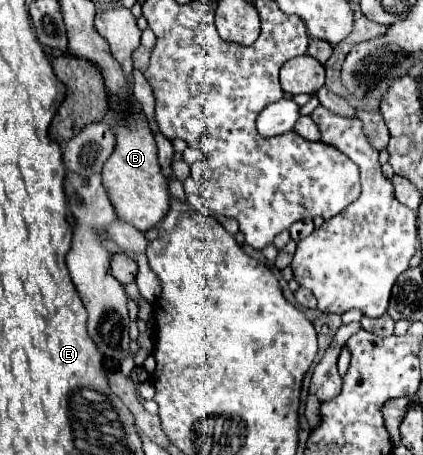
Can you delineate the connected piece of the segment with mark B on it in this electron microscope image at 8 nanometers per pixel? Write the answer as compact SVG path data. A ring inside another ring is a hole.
M132 114L132 118L124 118L116 126L116 148L102 168L102 184L116 210L116 216L122 222L132 224L136 230L146 232L166 216L170 208L170 196L166 178L162 176L156 160L154 136L148 128L144 114L138 114L138 118L140 122L136 122L136 114Z

